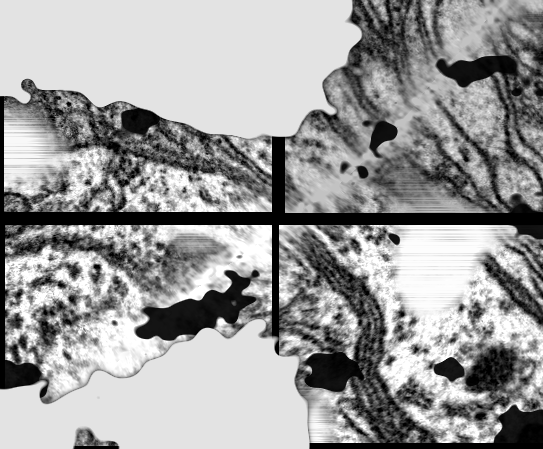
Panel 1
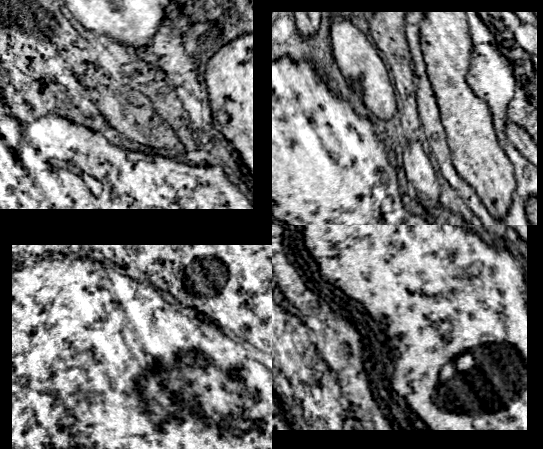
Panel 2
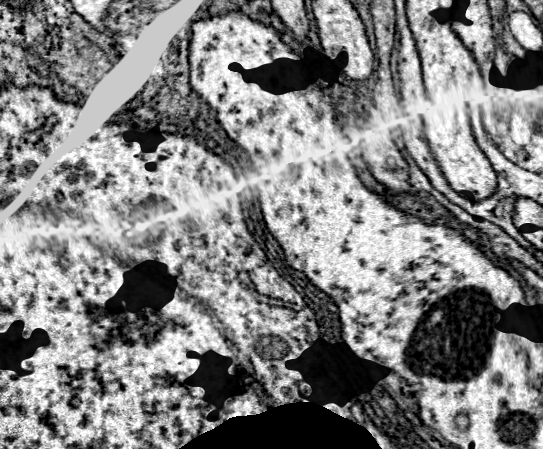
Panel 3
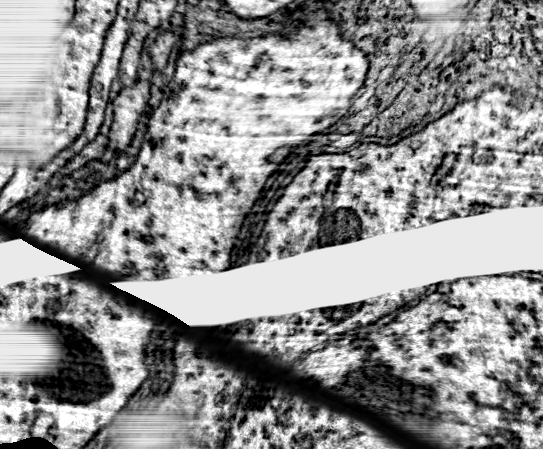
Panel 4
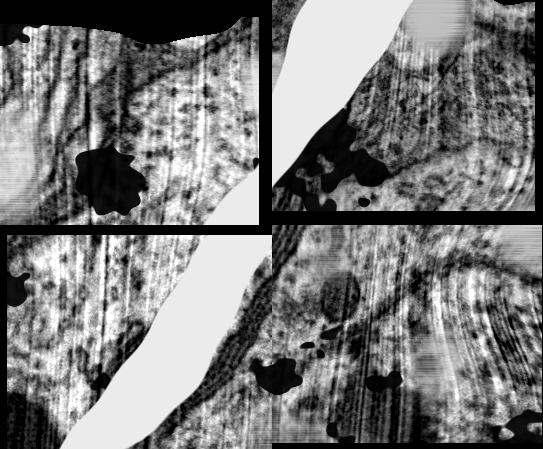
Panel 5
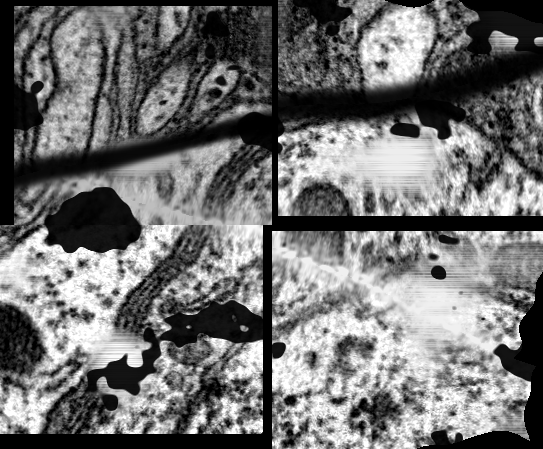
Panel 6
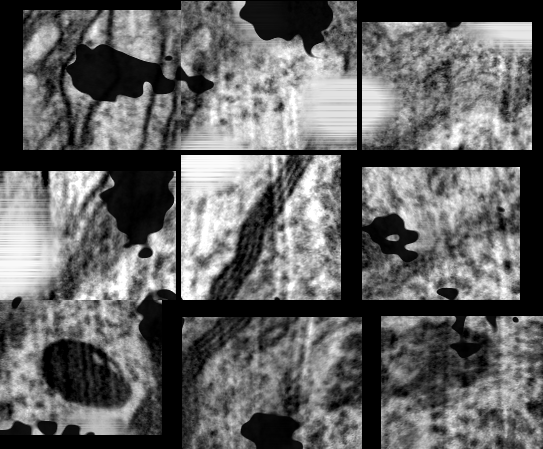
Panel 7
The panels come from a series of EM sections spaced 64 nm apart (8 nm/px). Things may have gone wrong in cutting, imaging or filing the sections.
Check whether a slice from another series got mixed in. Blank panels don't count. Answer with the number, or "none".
none

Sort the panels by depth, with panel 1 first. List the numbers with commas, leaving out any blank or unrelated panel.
1, 6, 3, 2, 7, 4, 5

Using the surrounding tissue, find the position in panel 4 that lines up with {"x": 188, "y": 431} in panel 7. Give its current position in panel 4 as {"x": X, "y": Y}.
{"x": 167, "y": 391}

